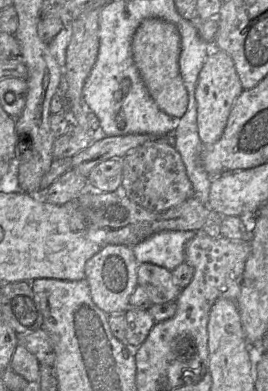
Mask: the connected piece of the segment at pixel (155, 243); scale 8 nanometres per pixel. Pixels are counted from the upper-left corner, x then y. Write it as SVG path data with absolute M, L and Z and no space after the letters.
M161 231L132 246L139 264L152 263L172 271L185 262L185 247L199 231Z

